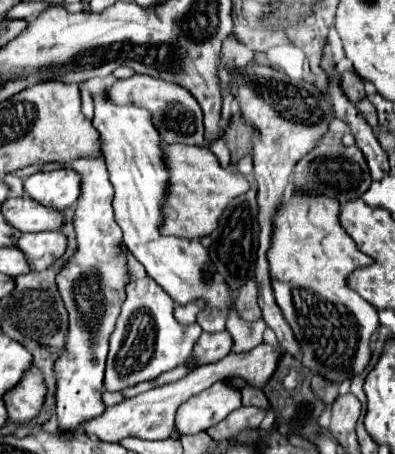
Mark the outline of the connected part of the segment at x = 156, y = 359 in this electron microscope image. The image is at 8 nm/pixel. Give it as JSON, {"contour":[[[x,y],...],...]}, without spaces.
{"contour":[[[130,254],[128,268],[132,270],[132,282],[126,286],[126,300],[122,304],[116,330],[110,336],[110,352],[104,378],[104,390],[108,392],[122,392],[128,386],[150,382],[152,378],[158,378],[176,366],[190,366],[194,344],[200,338],[198,324],[182,326],[176,322],[172,316],[172,298],[168,298],[168,294],[164,294],[164,290],[160,290],[160,286],[148,278],[144,266],[140,266],[140,262]]]}

